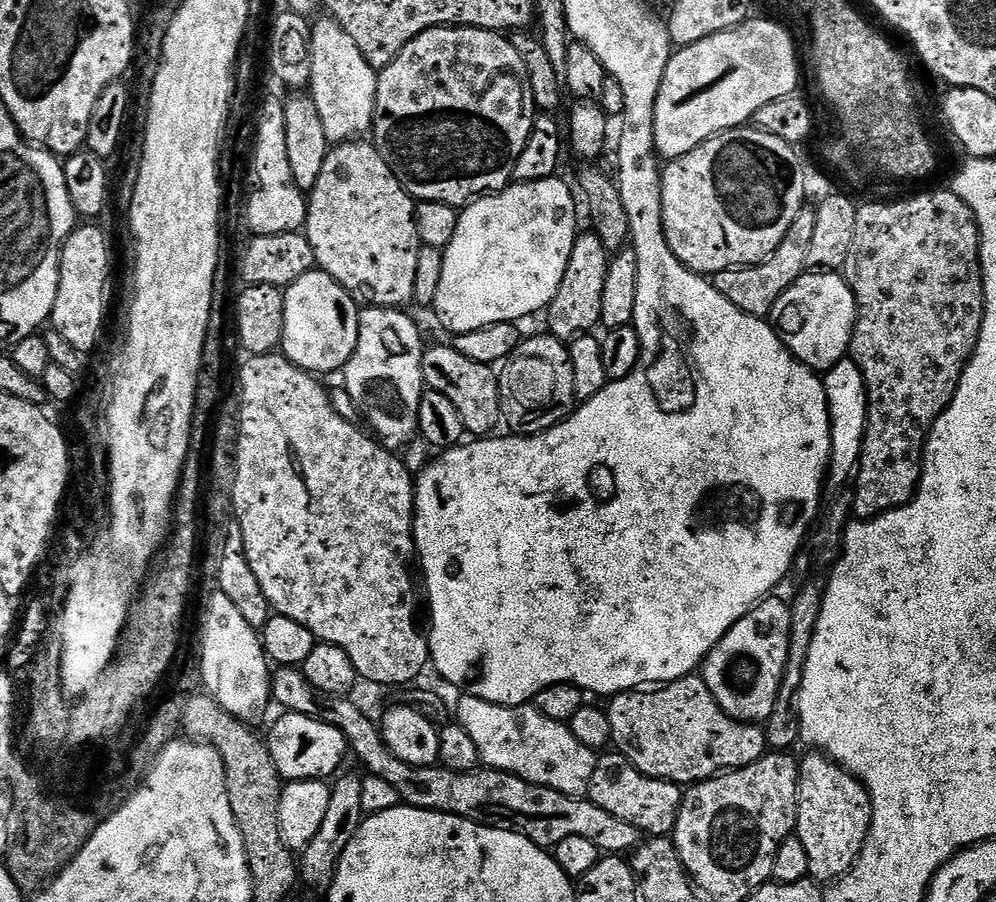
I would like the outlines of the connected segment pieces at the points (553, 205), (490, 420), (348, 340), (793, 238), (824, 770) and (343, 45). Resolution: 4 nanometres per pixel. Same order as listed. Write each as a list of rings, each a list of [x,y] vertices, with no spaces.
[[[560,178],[551,180],[539,180],[529,184],[513,183],[503,192],[485,194],[469,203],[460,212],[458,230],[454,230],[454,238],[450,238],[450,246],[443,249],[444,261],[440,264],[440,281],[436,284],[436,316],[449,328],[449,333],[459,334],[470,330],[482,330],[486,326],[495,324],[511,324],[520,322],[523,316],[532,316],[535,312],[543,313],[548,303],[558,294],[558,286],[562,286],[562,274],[566,274],[566,262],[570,262],[570,250],[574,250],[574,242],[578,235],[576,228],[576,200],[577,197]]]
[[[444,342],[433,348],[432,345],[425,347],[422,374],[425,385],[431,391],[443,394],[453,404],[454,410],[458,410],[458,418],[462,418],[465,433],[476,438],[488,438],[499,429],[496,427],[501,427],[500,377],[493,365],[474,362],[474,358],[458,354],[451,343]]]
[[[313,270],[283,289],[284,333],[280,339],[283,355],[304,372],[339,373],[358,346],[361,305],[330,274]]]
[[[812,206],[801,208],[798,218],[794,218],[794,226],[782,238],[782,242],[774,250],[774,254],[760,264],[747,268],[734,268],[730,272],[717,272],[711,277],[713,286],[726,298],[726,302],[734,302],[738,310],[751,316],[767,317],[771,313],[774,302],[790,290],[792,283],[806,271],[806,250],[810,250],[810,242],[814,235],[814,218],[816,209]]]
[[[812,750],[807,754],[809,756],[805,760],[799,761],[798,814],[794,834],[801,840],[803,849],[806,850],[809,859],[808,876],[821,885],[828,886],[841,880],[856,865],[856,859],[859,858],[864,843],[868,841],[868,831],[872,825],[872,803],[864,783],[858,777],[850,775],[843,766],[835,764],[823,752]]]
[[[323,18],[311,25],[312,30],[312,79],[310,97],[322,118],[326,138],[333,145],[345,143],[367,133],[372,126],[376,109],[377,69],[362,58],[362,50],[354,46],[354,38],[331,18]]]

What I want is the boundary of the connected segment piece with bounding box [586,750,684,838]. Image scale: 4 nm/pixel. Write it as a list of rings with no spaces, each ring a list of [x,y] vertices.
[[[612,750],[597,759],[594,774],[590,774],[586,796],[594,802],[594,806],[606,810],[606,814],[614,814],[614,818],[630,822],[630,826],[634,826],[645,837],[668,838],[678,822],[684,792],[679,784],[642,774],[625,756]]]

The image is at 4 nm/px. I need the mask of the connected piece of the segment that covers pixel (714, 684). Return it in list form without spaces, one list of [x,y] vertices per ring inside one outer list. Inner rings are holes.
[[[765,598],[747,612],[726,635],[708,651],[708,657],[702,665],[702,675],[710,694],[722,706],[722,710],[730,718],[743,720],[746,724],[767,722],[774,710],[776,695],[788,671],[788,651],[793,651],[790,642],[791,607],[777,598]]]

